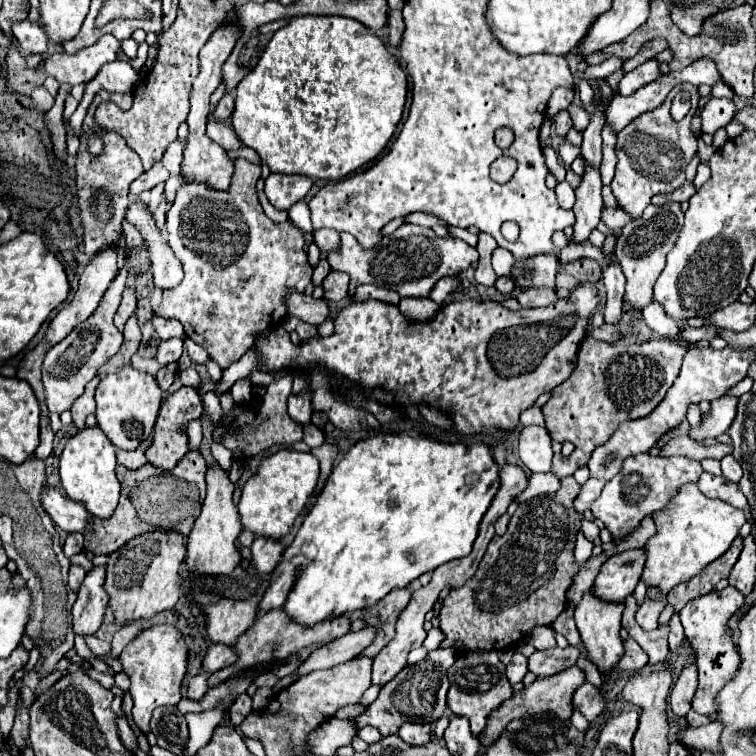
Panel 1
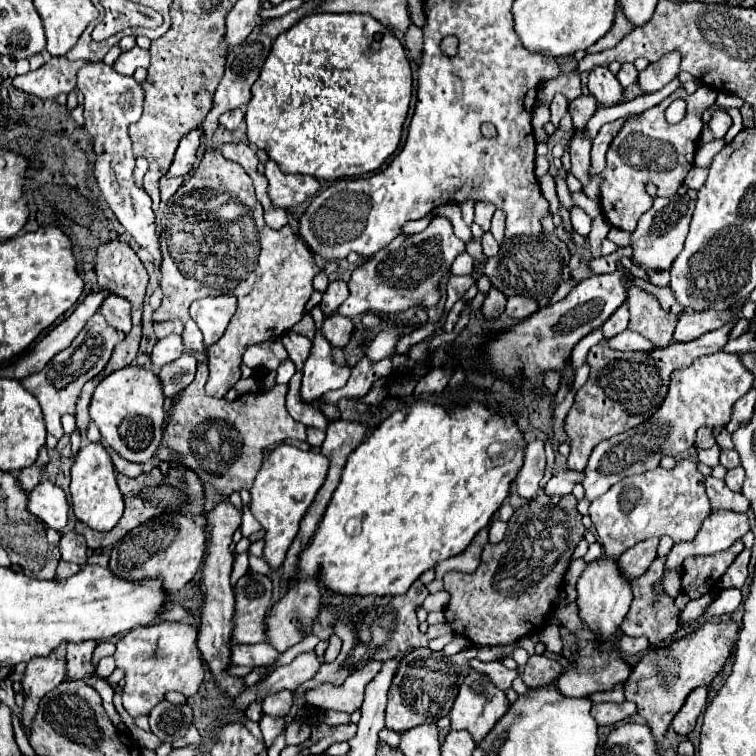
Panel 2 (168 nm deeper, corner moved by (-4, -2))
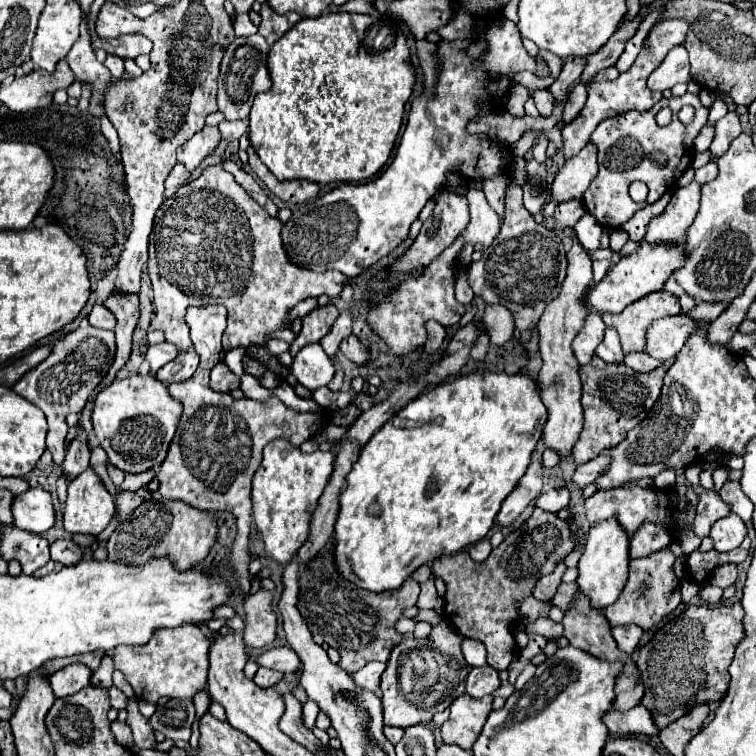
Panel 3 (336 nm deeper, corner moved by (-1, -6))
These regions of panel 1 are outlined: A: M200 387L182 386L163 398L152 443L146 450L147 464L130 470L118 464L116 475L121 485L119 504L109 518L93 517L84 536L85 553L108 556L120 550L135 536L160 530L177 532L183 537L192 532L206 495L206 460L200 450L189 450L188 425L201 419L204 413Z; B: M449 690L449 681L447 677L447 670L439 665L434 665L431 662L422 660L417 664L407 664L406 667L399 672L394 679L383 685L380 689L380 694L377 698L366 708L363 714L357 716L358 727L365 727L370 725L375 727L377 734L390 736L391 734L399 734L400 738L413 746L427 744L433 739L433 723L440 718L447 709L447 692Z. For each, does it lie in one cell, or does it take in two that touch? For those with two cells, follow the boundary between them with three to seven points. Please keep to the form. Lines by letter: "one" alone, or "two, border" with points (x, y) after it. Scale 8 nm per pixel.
A: two, border (189, 451), (168, 469), (162, 469), (149, 462), (147, 463)
B: two, border (431, 724), (406, 721), (397, 730), (397, 733)

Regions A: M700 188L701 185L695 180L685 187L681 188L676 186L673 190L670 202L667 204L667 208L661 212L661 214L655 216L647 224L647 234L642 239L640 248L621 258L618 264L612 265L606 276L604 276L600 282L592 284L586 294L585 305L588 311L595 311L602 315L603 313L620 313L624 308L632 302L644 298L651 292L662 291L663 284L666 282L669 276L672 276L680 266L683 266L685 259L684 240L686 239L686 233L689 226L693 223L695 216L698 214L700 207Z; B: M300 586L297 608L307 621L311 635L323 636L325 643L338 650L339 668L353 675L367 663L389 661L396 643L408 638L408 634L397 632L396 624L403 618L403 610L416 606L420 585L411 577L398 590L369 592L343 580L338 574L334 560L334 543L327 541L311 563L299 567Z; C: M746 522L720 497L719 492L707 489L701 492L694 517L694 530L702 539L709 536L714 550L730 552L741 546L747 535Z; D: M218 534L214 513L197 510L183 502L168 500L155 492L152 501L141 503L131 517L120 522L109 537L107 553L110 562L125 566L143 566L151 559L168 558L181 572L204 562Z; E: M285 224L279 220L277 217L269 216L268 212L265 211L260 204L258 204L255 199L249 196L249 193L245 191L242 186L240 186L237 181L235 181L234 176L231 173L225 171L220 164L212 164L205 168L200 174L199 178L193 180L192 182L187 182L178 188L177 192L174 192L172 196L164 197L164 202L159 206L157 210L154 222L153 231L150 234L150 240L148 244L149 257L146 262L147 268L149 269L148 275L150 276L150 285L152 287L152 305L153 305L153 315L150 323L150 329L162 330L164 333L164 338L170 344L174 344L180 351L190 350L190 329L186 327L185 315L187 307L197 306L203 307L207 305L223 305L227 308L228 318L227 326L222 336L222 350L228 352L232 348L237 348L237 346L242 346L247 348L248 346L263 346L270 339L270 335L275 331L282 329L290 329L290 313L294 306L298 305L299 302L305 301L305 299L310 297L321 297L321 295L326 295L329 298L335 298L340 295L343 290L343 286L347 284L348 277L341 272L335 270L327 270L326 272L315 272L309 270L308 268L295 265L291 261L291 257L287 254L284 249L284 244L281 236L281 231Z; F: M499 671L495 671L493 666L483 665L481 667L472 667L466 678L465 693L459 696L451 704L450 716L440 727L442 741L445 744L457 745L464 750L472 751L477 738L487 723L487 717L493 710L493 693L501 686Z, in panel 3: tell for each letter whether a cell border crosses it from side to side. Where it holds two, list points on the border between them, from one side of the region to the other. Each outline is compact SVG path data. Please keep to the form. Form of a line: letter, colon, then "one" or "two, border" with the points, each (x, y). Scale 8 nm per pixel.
A: two, border (642, 241), (652, 244), (664, 243), (675, 245), (679, 242), (683, 243)
B: one
C: two, border (731, 513), (717, 519), (710, 526), (708, 535)
D: one
E: one
F: two, border (465, 693), (472, 697), (491, 695)

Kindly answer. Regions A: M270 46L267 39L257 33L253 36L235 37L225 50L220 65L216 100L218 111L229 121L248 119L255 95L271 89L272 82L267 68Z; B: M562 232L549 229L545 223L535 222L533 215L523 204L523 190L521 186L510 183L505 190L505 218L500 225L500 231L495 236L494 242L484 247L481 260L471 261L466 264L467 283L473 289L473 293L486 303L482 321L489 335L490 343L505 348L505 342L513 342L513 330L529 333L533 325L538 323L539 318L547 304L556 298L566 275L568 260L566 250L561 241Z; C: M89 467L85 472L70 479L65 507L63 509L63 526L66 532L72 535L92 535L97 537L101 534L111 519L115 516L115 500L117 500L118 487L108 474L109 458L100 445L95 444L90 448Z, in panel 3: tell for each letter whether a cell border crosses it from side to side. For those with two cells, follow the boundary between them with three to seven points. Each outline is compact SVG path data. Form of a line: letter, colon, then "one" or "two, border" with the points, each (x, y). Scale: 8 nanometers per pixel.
A: one
B: two, border (486, 305), (504, 305), (514, 316), (514, 323), (517, 329)
C: two, border (89, 466), (100, 478), (113, 501)

